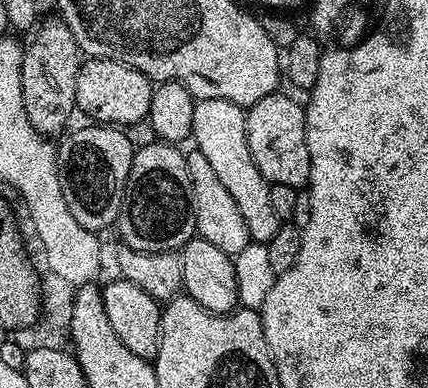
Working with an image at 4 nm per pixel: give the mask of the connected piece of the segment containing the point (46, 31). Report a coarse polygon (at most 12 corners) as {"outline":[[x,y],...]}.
{"outline":[[64,19],[36,28],[21,57],[23,105],[40,135],[77,111],[83,55]]}

